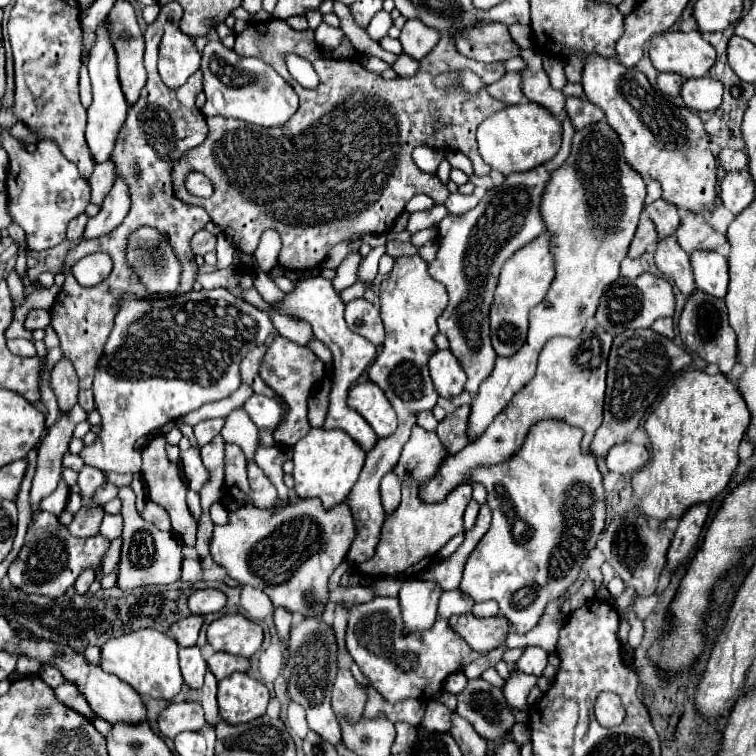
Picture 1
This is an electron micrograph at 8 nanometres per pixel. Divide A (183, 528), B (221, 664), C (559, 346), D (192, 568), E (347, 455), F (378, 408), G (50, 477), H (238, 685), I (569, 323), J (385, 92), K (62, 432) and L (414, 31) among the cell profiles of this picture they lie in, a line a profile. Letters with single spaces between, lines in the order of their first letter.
A
B
C
D
E
F
G K
H
I
J
L

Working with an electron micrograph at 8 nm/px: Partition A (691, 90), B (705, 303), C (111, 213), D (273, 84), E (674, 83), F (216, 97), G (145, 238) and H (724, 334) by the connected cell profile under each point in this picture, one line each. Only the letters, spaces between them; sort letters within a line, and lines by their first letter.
A
B H
C
D F
E
G

